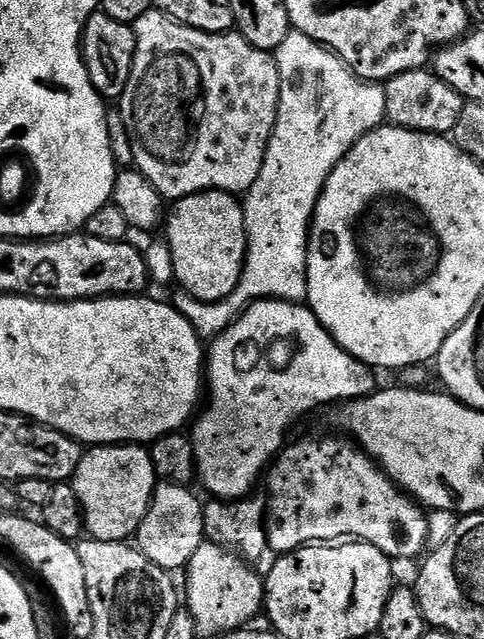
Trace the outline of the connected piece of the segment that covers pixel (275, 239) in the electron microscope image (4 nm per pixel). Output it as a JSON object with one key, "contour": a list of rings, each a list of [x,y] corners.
{"contour":[[[291,31],[285,43],[276,50],[276,60],[280,75],[280,103],[276,127],[270,146],[266,148],[266,158],[260,167],[260,175],[244,197],[246,233],[250,238],[246,268],[242,271],[236,291],[225,301],[189,303],[190,305],[181,306],[180,309],[194,324],[194,330],[206,339],[223,333],[238,320],[248,305],[259,299],[295,303],[307,300],[306,278],[308,266],[312,261],[312,222],[326,180],[361,137],[373,133],[386,121],[385,88],[381,84],[363,81],[357,77],[337,53],[318,44],[311,37]]]}

